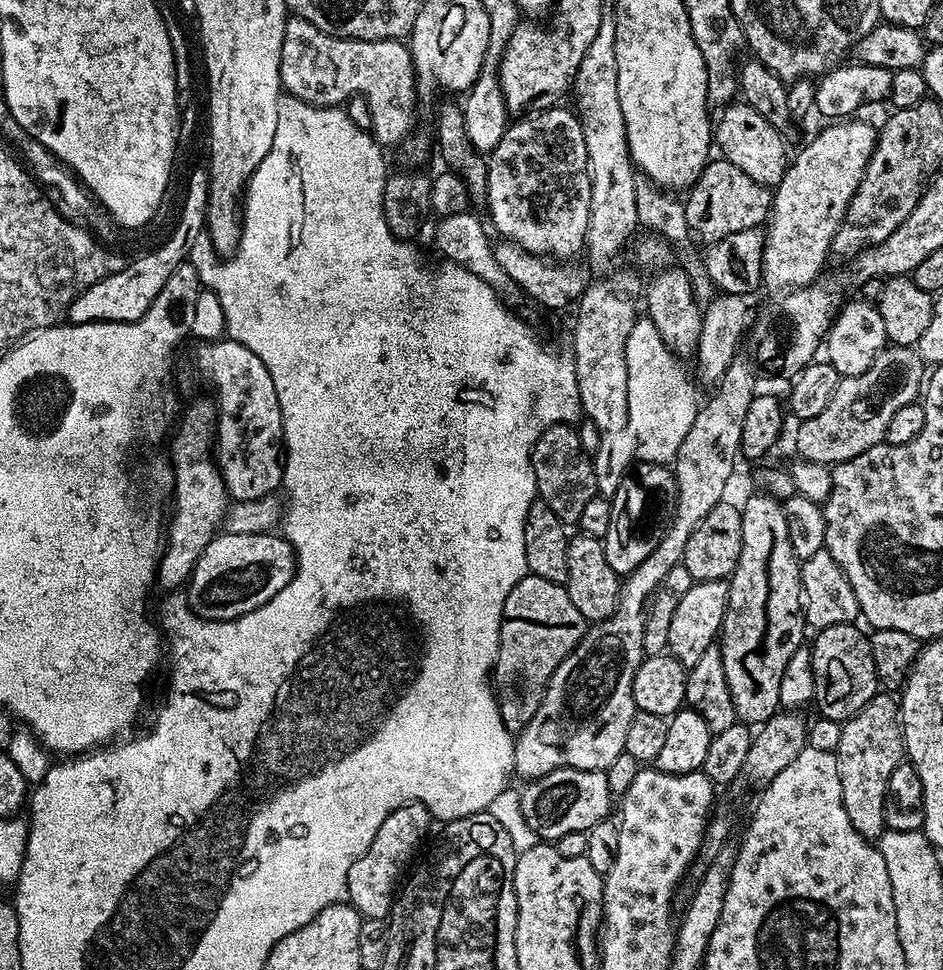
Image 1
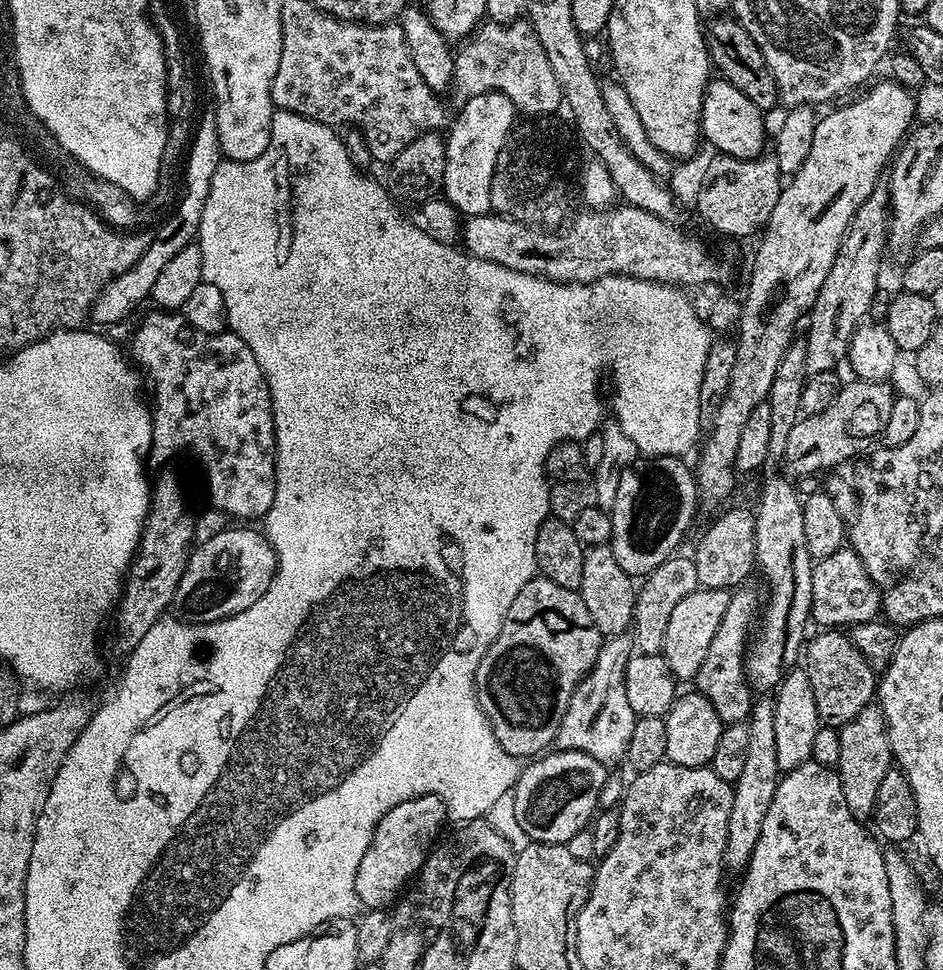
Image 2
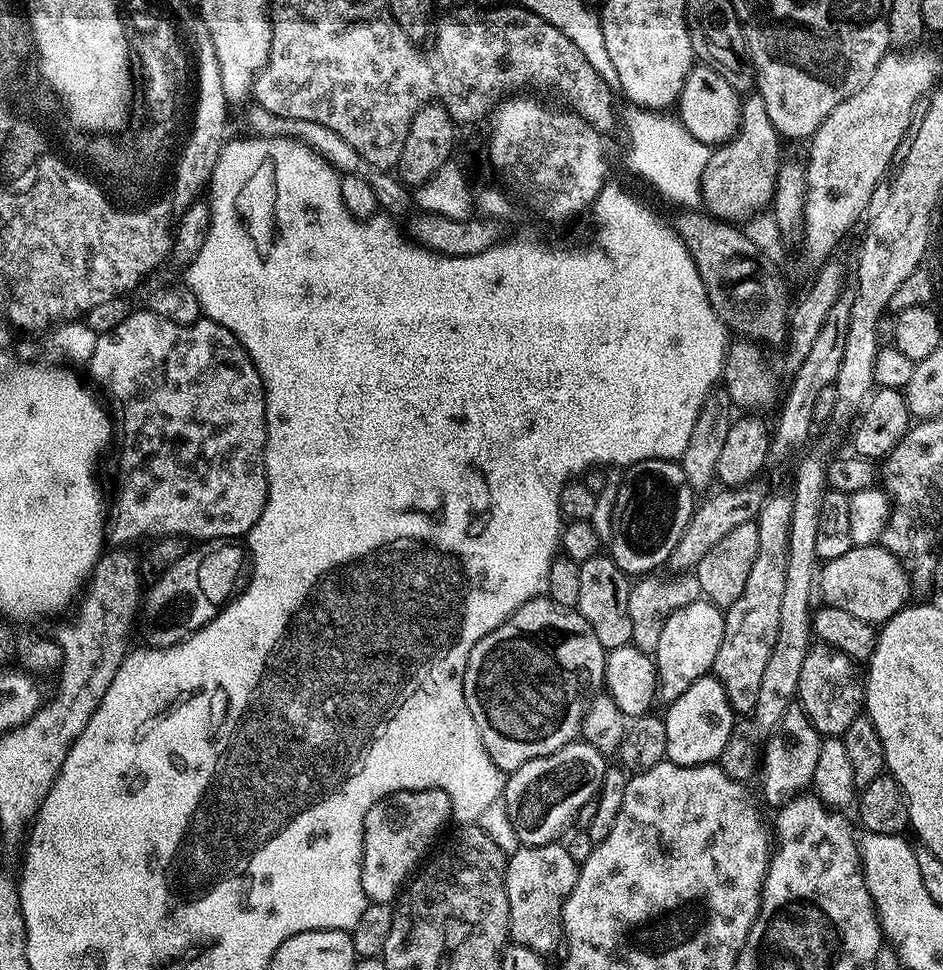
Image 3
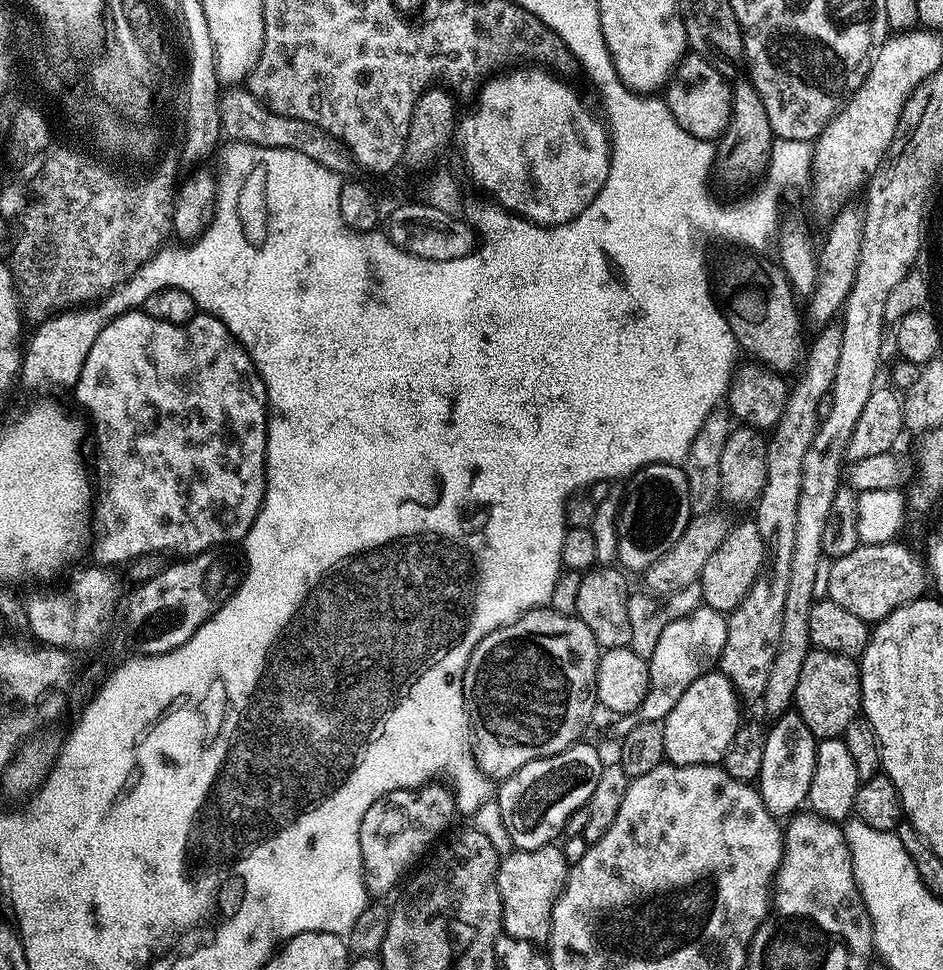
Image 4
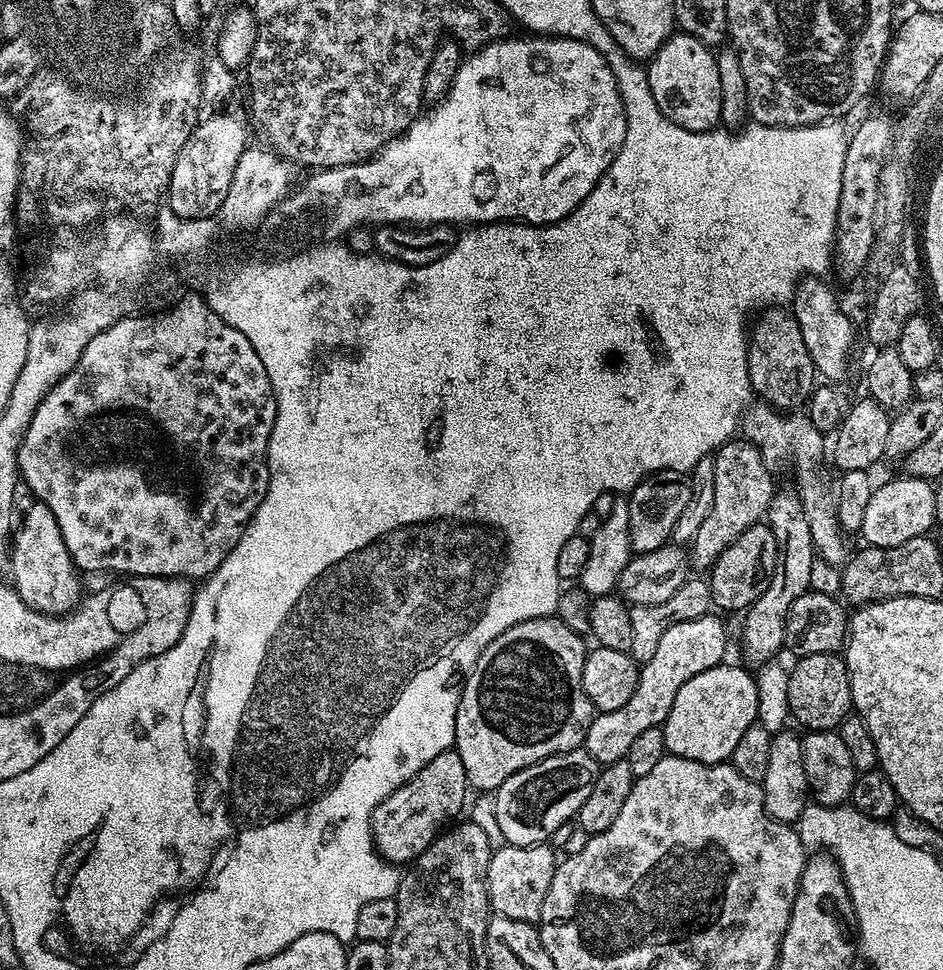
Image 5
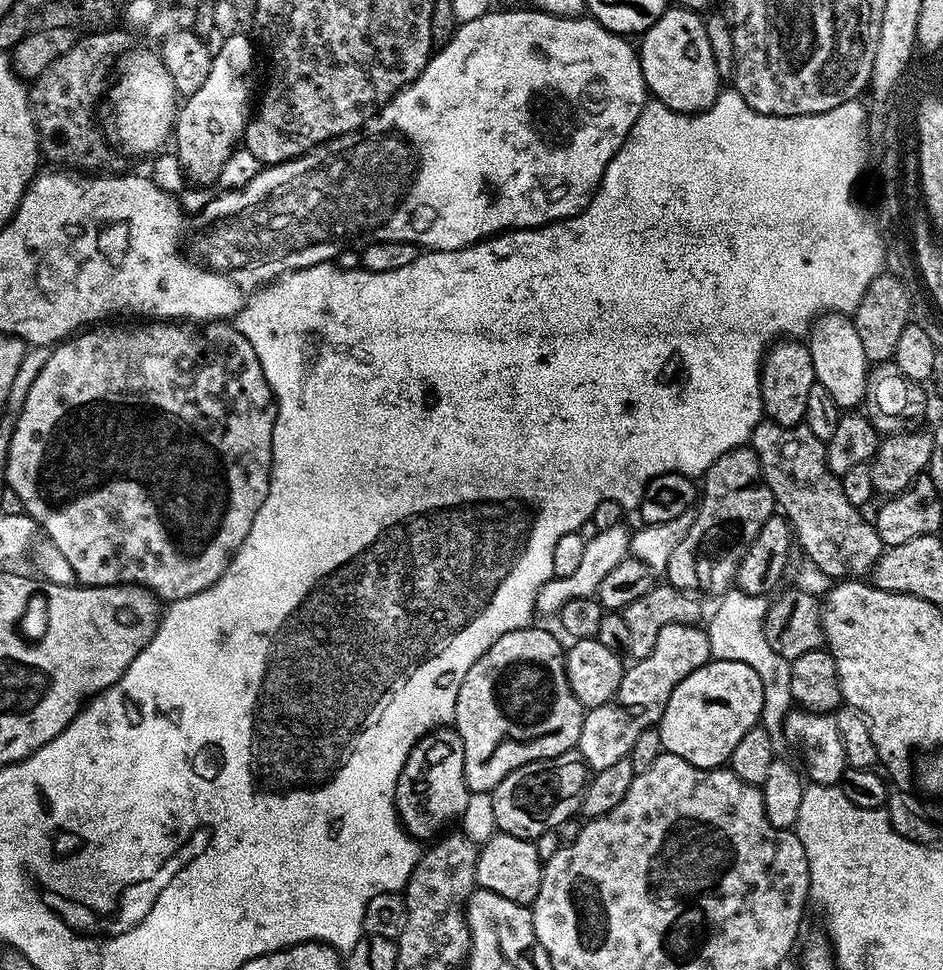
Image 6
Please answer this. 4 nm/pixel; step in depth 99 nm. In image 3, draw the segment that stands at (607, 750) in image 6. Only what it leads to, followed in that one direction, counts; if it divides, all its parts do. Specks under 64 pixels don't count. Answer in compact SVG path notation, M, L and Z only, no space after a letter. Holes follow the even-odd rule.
M707 598L690 602L674 610L674 614L666 618L666 626L662 626L662 638L658 638L658 646L654 653L658 696L661 701L676 700L678 694L683 694L687 688L694 686L698 678L711 673L718 646L722 646L723 633L724 612L719 604L713 604Z

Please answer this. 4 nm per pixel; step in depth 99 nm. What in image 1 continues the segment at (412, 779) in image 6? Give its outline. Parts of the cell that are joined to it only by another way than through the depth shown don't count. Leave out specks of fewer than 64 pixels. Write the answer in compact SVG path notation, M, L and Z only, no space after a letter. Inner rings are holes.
M414 803L398 806L398 810L394 810L394 814L390 814L390 818L382 822L382 826L378 826L374 842L370 842L366 854L362 854L362 858L358 858L354 866L350 866L348 875L346 900L353 908L360 911L361 917L370 920L389 919L388 911L391 910L392 904L394 908L394 893L402 877L409 871L413 863L412 855L419 850L420 843L423 842L431 824L434 824L434 817L428 813L428 807L425 804ZM400 875L402 875L401 880ZM396 883L398 883L397 888ZM392 891L394 891L393 896Z

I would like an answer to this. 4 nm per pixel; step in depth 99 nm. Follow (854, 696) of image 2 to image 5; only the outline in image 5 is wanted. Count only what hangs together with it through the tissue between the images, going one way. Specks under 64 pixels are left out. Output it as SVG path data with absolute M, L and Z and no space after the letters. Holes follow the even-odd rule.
M837 653L814 654L801 656L794 663L787 685L789 713L792 712L807 731L835 731L853 709L852 687L843 657Z

